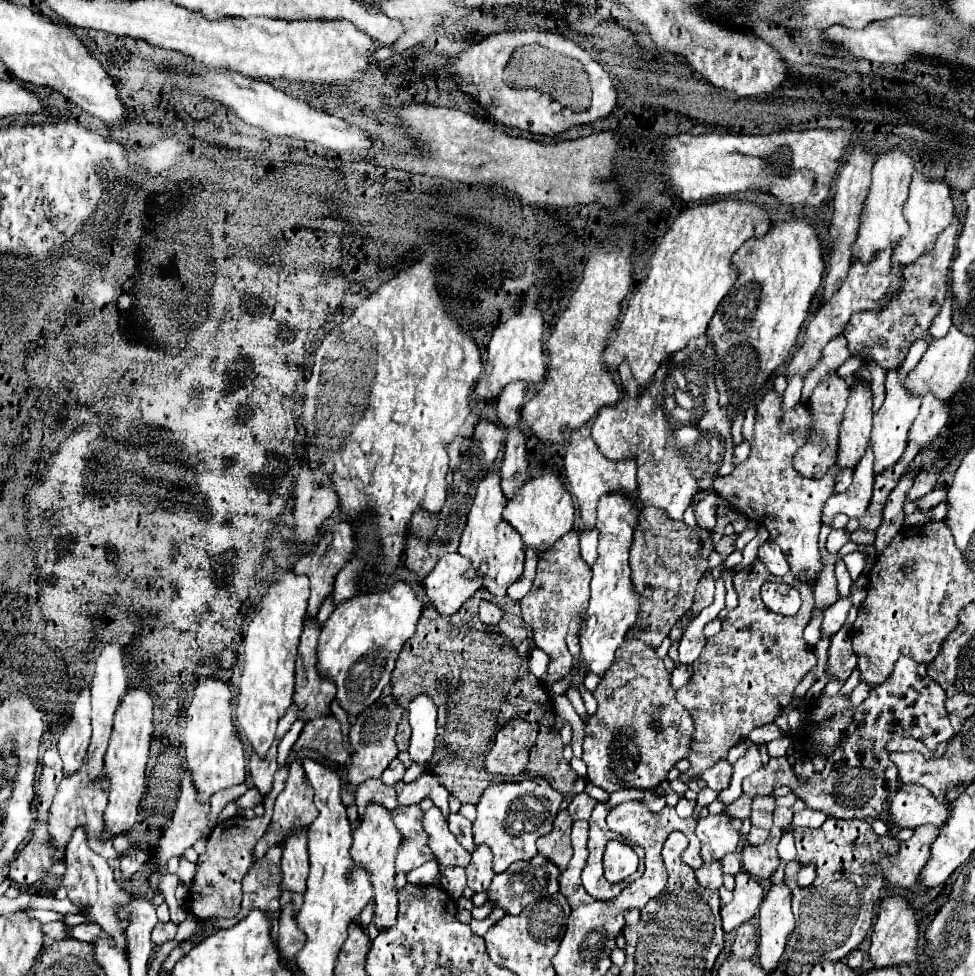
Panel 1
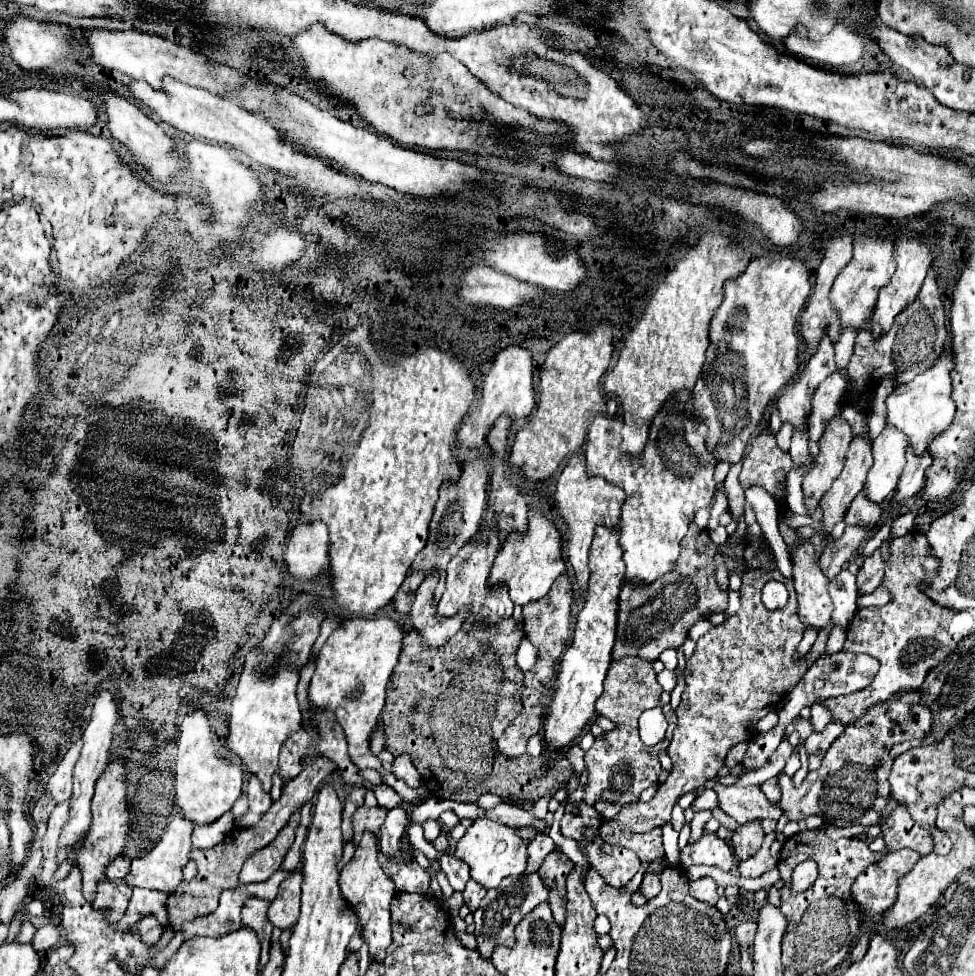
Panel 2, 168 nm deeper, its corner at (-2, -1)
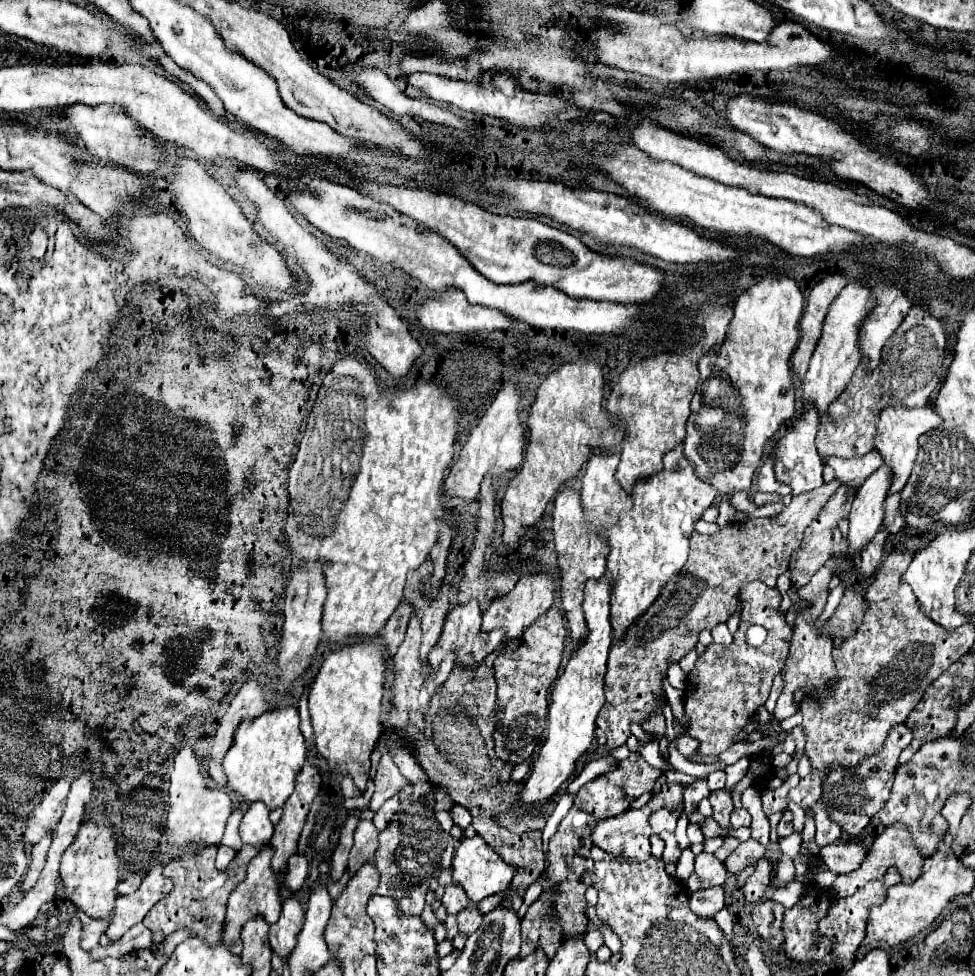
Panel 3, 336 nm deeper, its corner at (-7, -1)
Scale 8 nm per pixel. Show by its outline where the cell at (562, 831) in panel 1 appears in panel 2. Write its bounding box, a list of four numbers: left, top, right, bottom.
[539,852,573,926]

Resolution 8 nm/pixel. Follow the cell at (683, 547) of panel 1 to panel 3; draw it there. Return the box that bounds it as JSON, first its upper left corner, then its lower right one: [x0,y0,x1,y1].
[596,480,840,750]

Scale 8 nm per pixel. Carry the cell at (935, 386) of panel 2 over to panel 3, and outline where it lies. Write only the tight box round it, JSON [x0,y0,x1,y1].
[874,404,940,492]

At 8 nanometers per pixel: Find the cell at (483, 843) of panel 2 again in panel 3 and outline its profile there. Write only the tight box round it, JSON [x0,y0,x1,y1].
[452,836,516,902]

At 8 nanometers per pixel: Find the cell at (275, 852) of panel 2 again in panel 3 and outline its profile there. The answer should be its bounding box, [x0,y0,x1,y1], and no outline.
[222,848,282,954]

